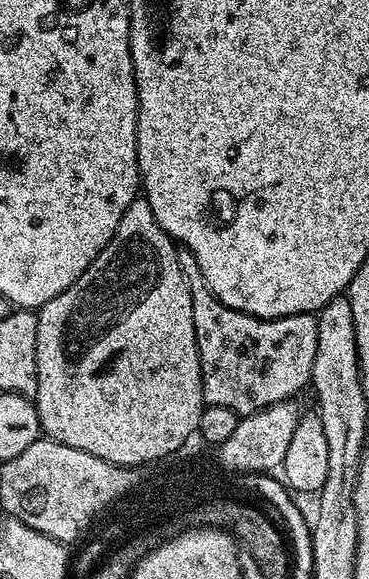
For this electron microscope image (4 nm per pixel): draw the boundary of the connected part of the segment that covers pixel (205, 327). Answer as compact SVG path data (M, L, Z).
M178 247L177 257L187 286L191 290L191 314L195 322L197 353L201 363L201 385L206 405L227 406L227 410L242 417L268 408L271 404L293 400L296 392L301 392L304 388L306 391L311 384L311 366L315 366L315 350L319 342L316 315L312 312L304 312L280 316L274 320L264 320L235 310L219 302L219 298L215 298L215 294L203 278L203 270L199 270L199 262L195 262L193 252L188 248Z

